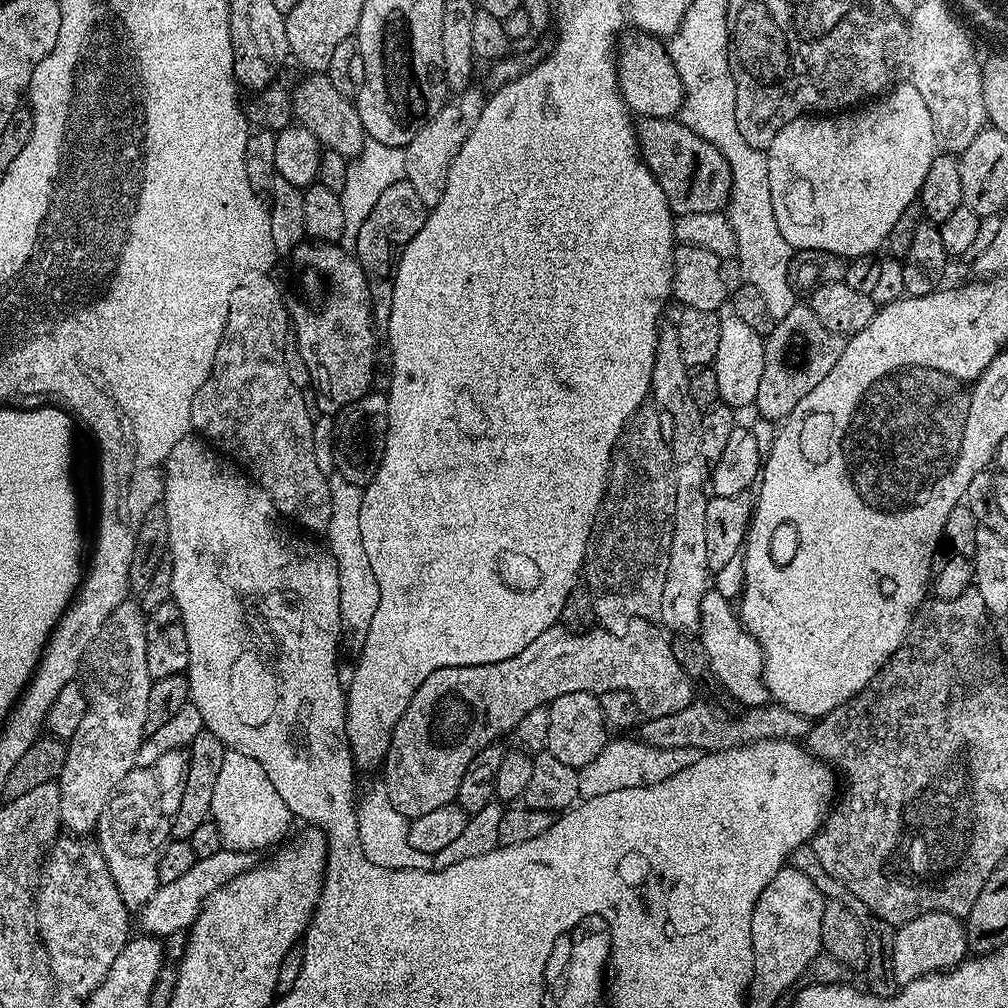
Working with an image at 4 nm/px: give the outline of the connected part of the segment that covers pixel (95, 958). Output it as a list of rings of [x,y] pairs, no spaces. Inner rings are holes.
[[[72,834],[61,835],[43,857],[38,887],[34,892],[34,928],[46,953],[48,971],[60,987],[67,988],[78,998],[86,998],[98,990],[102,978],[110,974],[114,958],[122,954],[122,946],[126,946],[130,938],[130,910],[122,902],[122,894],[118,894],[114,878],[110,878],[110,870],[106,866],[106,858],[102,858],[99,843],[89,840]]]

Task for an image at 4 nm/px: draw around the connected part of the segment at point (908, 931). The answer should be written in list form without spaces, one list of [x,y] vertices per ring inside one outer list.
[[[927,912],[910,918],[910,922],[895,929],[891,979],[903,986],[932,972],[946,972],[955,968],[969,955],[968,934],[963,919],[949,912]]]

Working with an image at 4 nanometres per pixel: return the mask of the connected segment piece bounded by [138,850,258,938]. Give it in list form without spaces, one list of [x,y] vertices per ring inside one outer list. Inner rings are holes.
[[[221,850],[210,858],[196,859],[194,866],[190,866],[190,871],[180,875],[175,882],[161,884],[154,894],[154,898],[150,898],[150,902],[146,902],[146,906],[139,909],[139,931],[157,938],[165,938],[176,930],[191,929],[192,923],[196,921],[198,914],[204,909],[204,903],[222,886],[226,886],[226,882],[230,882],[234,878],[238,878],[238,874],[256,867],[257,863],[257,857],[251,852],[230,852],[227,850]]]

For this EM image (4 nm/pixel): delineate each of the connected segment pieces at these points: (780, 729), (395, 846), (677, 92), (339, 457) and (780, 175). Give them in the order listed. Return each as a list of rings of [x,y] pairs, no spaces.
[[[693,702],[686,706],[686,710],[678,710],[678,714],[645,719],[639,725],[638,736],[651,748],[694,748],[701,753],[721,752],[753,740],[803,741],[806,736],[806,720],[797,712],[791,712],[789,708],[783,708],[775,702],[749,707],[737,720],[727,720],[708,704]]]
[[[381,777],[370,781],[361,791],[357,801],[359,842],[363,853],[372,864],[382,864],[384,868],[426,869],[435,867],[435,857],[416,850],[409,842],[409,826],[411,821],[397,810],[390,802],[389,792]]]
[[[632,34],[623,37],[624,45],[619,45],[615,53],[616,81],[620,86],[629,109],[640,118],[672,118],[684,105],[684,87],[678,70],[670,58],[667,47],[657,37],[647,34]]]
[[[369,390],[358,402],[350,402],[342,411],[335,413],[336,459],[335,471],[346,478],[346,482],[354,482],[354,486],[364,489],[378,474],[378,466],[382,466],[382,454],[386,450],[386,430],[388,422],[388,397],[383,392]]]
[[[910,82],[897,83],[883,98],[873,99],[852,111],[799,116],[794,118],[794,122],[786,122],[786,126],[782,126],[778,134],[774,134],[774,142],[770,142],[770,146],[766,149],[770,174],[770,202],[774,202],[774,218],[778,218],[778,230],[782,230],[782,238],[786,238],[786,242],[793,250],[822,250],[845,258],[873,255],[877,251],[875,248],[879,244],[881,247],[887,241],[894,222],[902,215],[902,210],[919,197],[922,178],[926,178],[926,170],[930,170],[930,162],[937,154],[930,110],[926,110],[922,94],[918,94],[918,90],[914,90]]]

